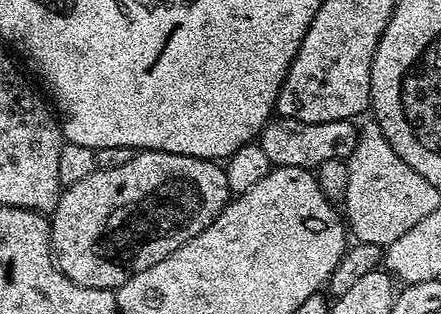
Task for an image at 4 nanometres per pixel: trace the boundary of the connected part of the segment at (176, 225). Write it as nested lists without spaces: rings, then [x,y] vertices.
[[[138,150],[127,161],[127,165],[118,165],[115,169],[106,167],[93,171],[83,181],[75,181],[68,184],[62,190],[56,207],[51,212],[51,222],[49,225],[49,237],[53,244],[53,258],[57,260],[57,267],[71,281],[75,281],[84,287],[108,287],[116,289],[122,287],[132,275],[138,275],[143,269],[163,261],[171,253],[175,253],[187,241],[191,241],[203,229],[207,229],[219,217],[219,213],[225,210],[229,204],[231,192],[227,183],[227,173],[220,162],[212,159],[200,159],[190,155],[180,155],[179,153],[167,153],[166,151],[146,151]]]

